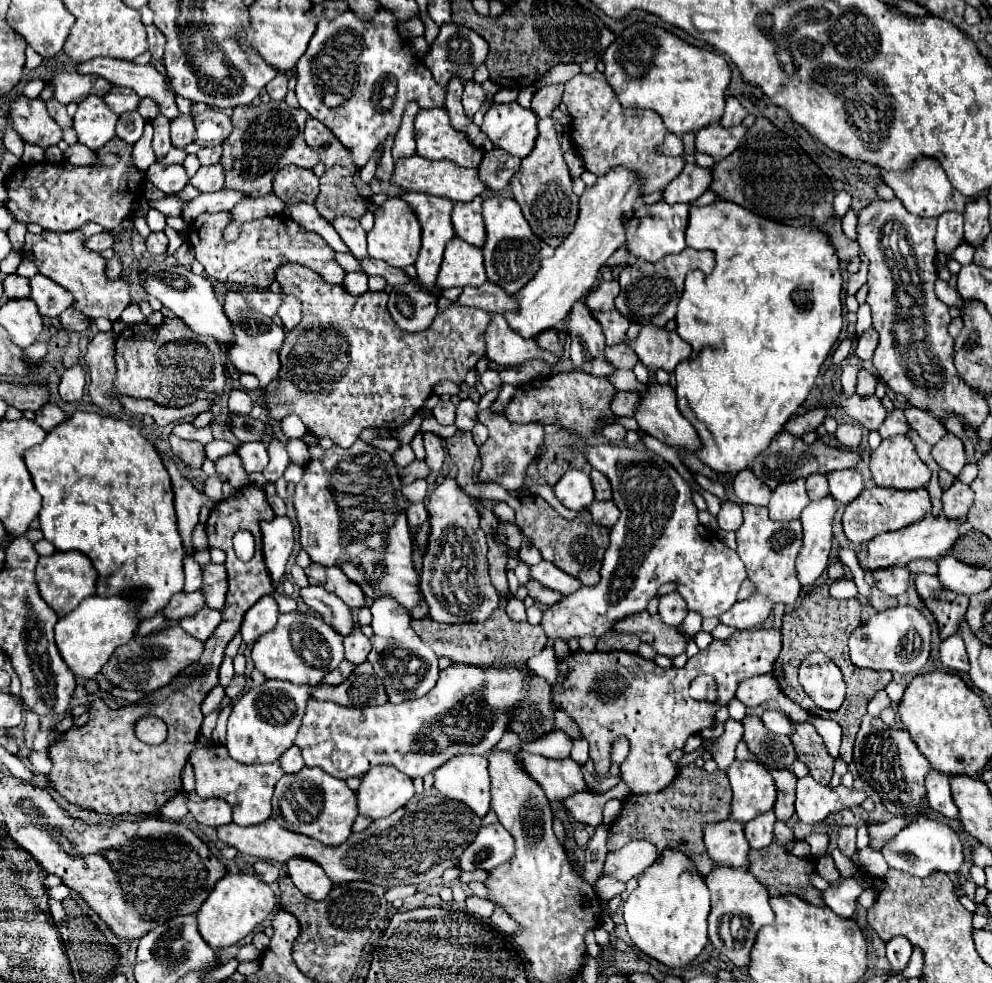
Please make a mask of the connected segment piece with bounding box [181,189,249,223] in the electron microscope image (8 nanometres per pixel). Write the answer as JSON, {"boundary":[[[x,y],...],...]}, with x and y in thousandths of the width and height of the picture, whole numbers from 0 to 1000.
{"boundary":[[[223,192],[223,194],[215,194],[215,196],[203,196],[199,202],[191,204],[191,209],[184,213],[184,223],[189,227],[193,227],[195,223],[199,223],[199,219],[211,215],[233,215],[241,204],[249,202],[251,198],[239,194],[239,192]]]}

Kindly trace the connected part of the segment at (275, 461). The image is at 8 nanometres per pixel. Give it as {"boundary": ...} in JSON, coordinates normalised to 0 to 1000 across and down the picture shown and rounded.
{"boundary":[[[273,447],[271,449],[271,473],[267,475],[265,483],[271,491],[277,491],[281,485],[285,485],[287,477],[292,472],[292,467],[290,465],[289,459],[285,457],[285,451],[279,449],[279,447]]]}

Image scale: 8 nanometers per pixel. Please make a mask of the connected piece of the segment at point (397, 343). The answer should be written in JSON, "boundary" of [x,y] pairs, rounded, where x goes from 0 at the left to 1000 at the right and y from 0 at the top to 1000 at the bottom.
{"boundary":[[[285,268],[277,278],[279,288],[283,290],[285,298],[293,298],[293,300],[299,300],[305,308],[305,325],[299,333],[295,333],[287,347],[285,347],[285,353],[283,353],[283,386],[281,386],[281,394],[279,394],[279,410],[273,412],[271,406],[269,406],[269,414],[271,414],[271,420],[273,424],[277,426],[285,426],[289,424],[291,420],[297,420],[303,424],[303,428],[309,432],[311,438],[316,438],[320,445],[332,445],[338,449],[338,453],[342,455],[354,455],[360,445],[362,445],[362,438],[368,436],[368,434],[380,434],[380,436],[400,436],[404,434],[406,430],[410,430],[426,412],[428,408],[432,406],[432,402],[436,400],[436,392],[441,388],[457,388],[457,390],[467,390],[469,386],[469,379],[489,361],[489,347],[487,347],[487,337],[493,329],[493,318],[485,316],[485,314],[479,314],[479,312],[467,312],[467,310],[455,310],[453,314],[449,314],[447,318],[441,320],[441,325],[436,327],[436,331],[424,339],[406,339],[394,325],[392,316],[390,316],[390,304],[392,300],[388,296],[370,296],[366,298],[364,302],[358,302],[354,298],[350,298],[344,290],[332,290],[328,288],[318,276],[301,270],[301,268]]]}

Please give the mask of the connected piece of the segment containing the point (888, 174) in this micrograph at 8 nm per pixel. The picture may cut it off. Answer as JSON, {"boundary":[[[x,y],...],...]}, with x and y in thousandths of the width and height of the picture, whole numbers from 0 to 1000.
{"boundary":[[[926,160],[926,162],[922,162],[922,166],[914,174],[894,174],[894,172],[888,172],[888,170],[882,170],[882,172],[888,176],[890,186],[894,186],[902,194],[904,202],[908,202],[912,213],[916,213],[920,219],[947,221],[953,215],[971,217],[973,207],[977,204],[977,200],[963,194],[963,190],[957,186],[957,182],[955,182],[951,170],[945,166],[945,162]]]}

